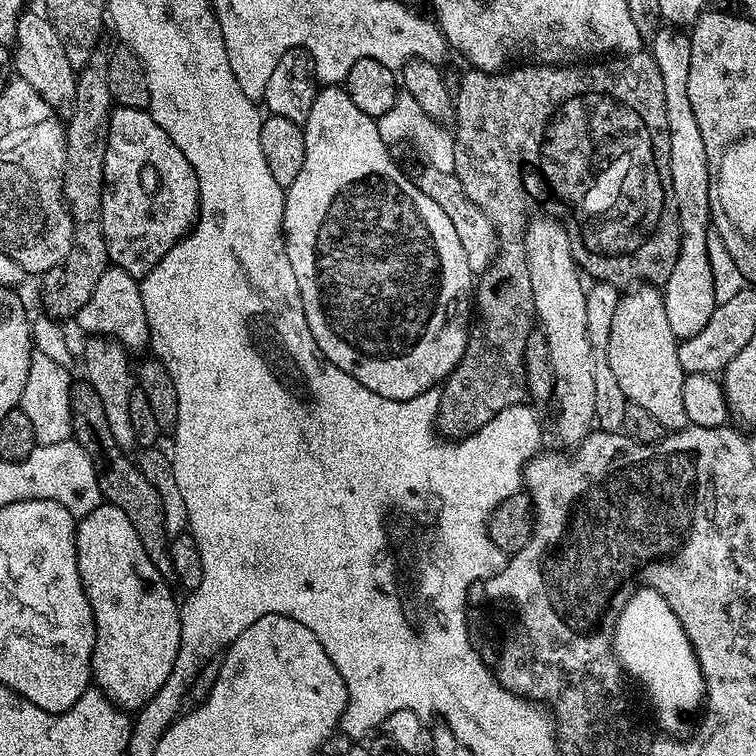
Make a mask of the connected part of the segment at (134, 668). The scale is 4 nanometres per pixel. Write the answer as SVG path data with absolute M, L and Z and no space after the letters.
M101 502L90 514L79 517L76 526L76 561L90 610L96 619L96 641L92 651L92 679L117 708L139 710L162 690L162 682L174 670L180 645L180 604L172 597L169 581L150 562L150 554L138 538L138 530L130 526L130 518L118 506Z

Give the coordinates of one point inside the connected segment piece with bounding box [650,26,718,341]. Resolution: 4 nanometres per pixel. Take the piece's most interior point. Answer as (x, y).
(689, 296)

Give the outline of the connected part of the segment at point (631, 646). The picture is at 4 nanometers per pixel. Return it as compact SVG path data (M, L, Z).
M654 586L640 588L624 604L616 620L616 633L610 637L620 667L644 687L659 727L668 734L681 734L688 728L692 715L705 703L705 681L696 657L696 649L688 641L682 622Z

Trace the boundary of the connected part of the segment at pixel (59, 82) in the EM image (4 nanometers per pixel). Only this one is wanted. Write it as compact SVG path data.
M25 10L16 20L14 41L16 72L25 80L23 83L40 94L50 107L57 110L71 109L76 93L77 73L70 66L70 62L62 50L62 41L58 39L58 34L54 34L54 26L47 16L39 11L36 12Z

